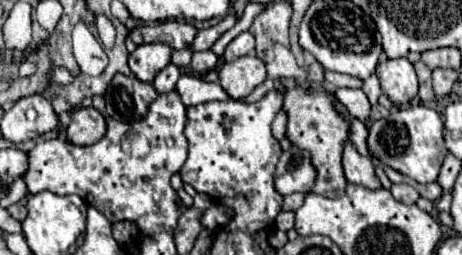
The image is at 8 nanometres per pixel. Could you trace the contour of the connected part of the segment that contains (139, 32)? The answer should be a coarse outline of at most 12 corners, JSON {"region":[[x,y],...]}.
{"region":[[163,21],[129,31],[135,45],[165,43],[185,49],[197,29],[189,23]]}

